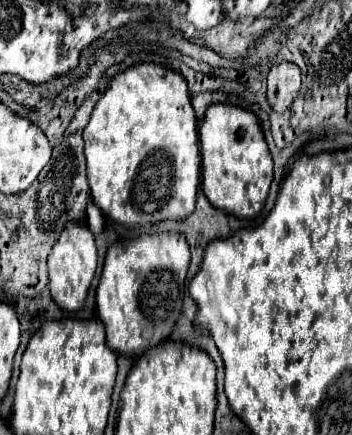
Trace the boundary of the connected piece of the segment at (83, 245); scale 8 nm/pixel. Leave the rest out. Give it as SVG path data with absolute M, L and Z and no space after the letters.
M68 223L48 257L48 273L50 273L48 287L54 303L60 309L78 311L84 307L88 287L96 273L96 263L98 263L98 251L92 231L84 223Z

